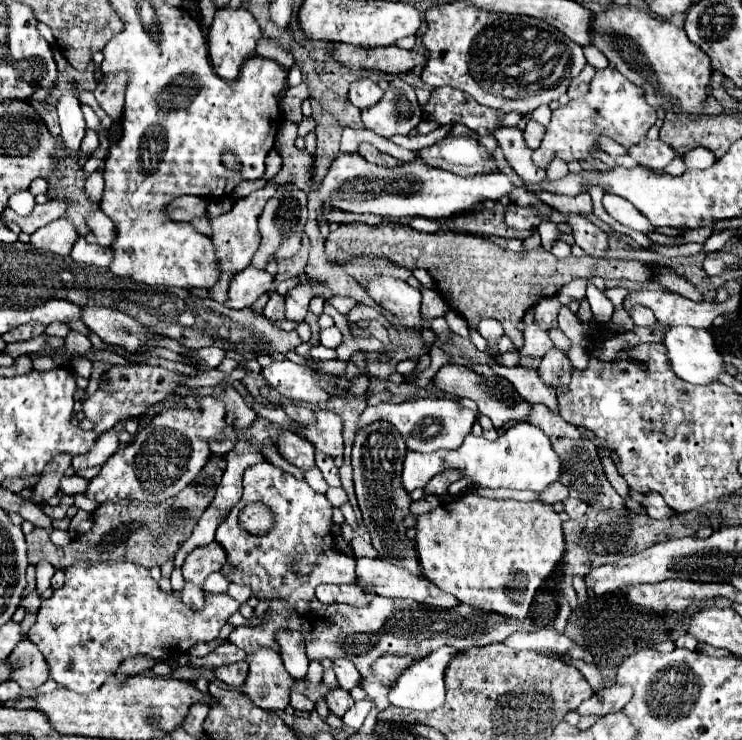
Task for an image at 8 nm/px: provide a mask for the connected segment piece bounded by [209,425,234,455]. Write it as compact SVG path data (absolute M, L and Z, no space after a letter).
M227 425L224 430L224 439L222 441L209 442L211 452L218 455L225 455L227 454L227 452L231 451L234 447L234 441L231 437L233 431L234 431L233 426Z

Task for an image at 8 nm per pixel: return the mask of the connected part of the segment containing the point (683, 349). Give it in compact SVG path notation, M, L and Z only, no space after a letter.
M689 326L665 328L663 344L665 344L665 350L667 350L669 366L685 382L709 384L709 382L717 380L719 372L723 370L723 358L715 350L713 336L707 330L697 330L697 328L689 328Z

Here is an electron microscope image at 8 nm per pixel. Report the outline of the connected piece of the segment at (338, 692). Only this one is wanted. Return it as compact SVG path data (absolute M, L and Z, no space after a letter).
M335 688L331 692L325 694L325 700L327 700L327 706L331 712L335 712L337 716L343 716L351 706L353 706L353 698L349 692L345 692L343 688Z

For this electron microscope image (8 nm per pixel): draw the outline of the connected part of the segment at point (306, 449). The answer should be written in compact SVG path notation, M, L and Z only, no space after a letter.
M283 432L275 438L275 446L279 450L279 454L291 462L297 468L309 468L315 466L315 448L309 446L309 442L305 438L299 438L295 432Z

